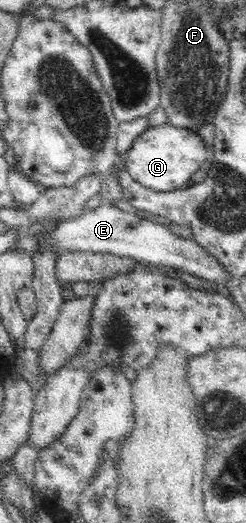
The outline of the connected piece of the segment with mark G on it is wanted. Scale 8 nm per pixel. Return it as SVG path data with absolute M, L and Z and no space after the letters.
M164 123L158 127L148 127L140 133L125 151L122 160L123 167L136 183L146 189L166 193L190 185L192 175L209 160L209 156L205 143L196 131L178 129Z

